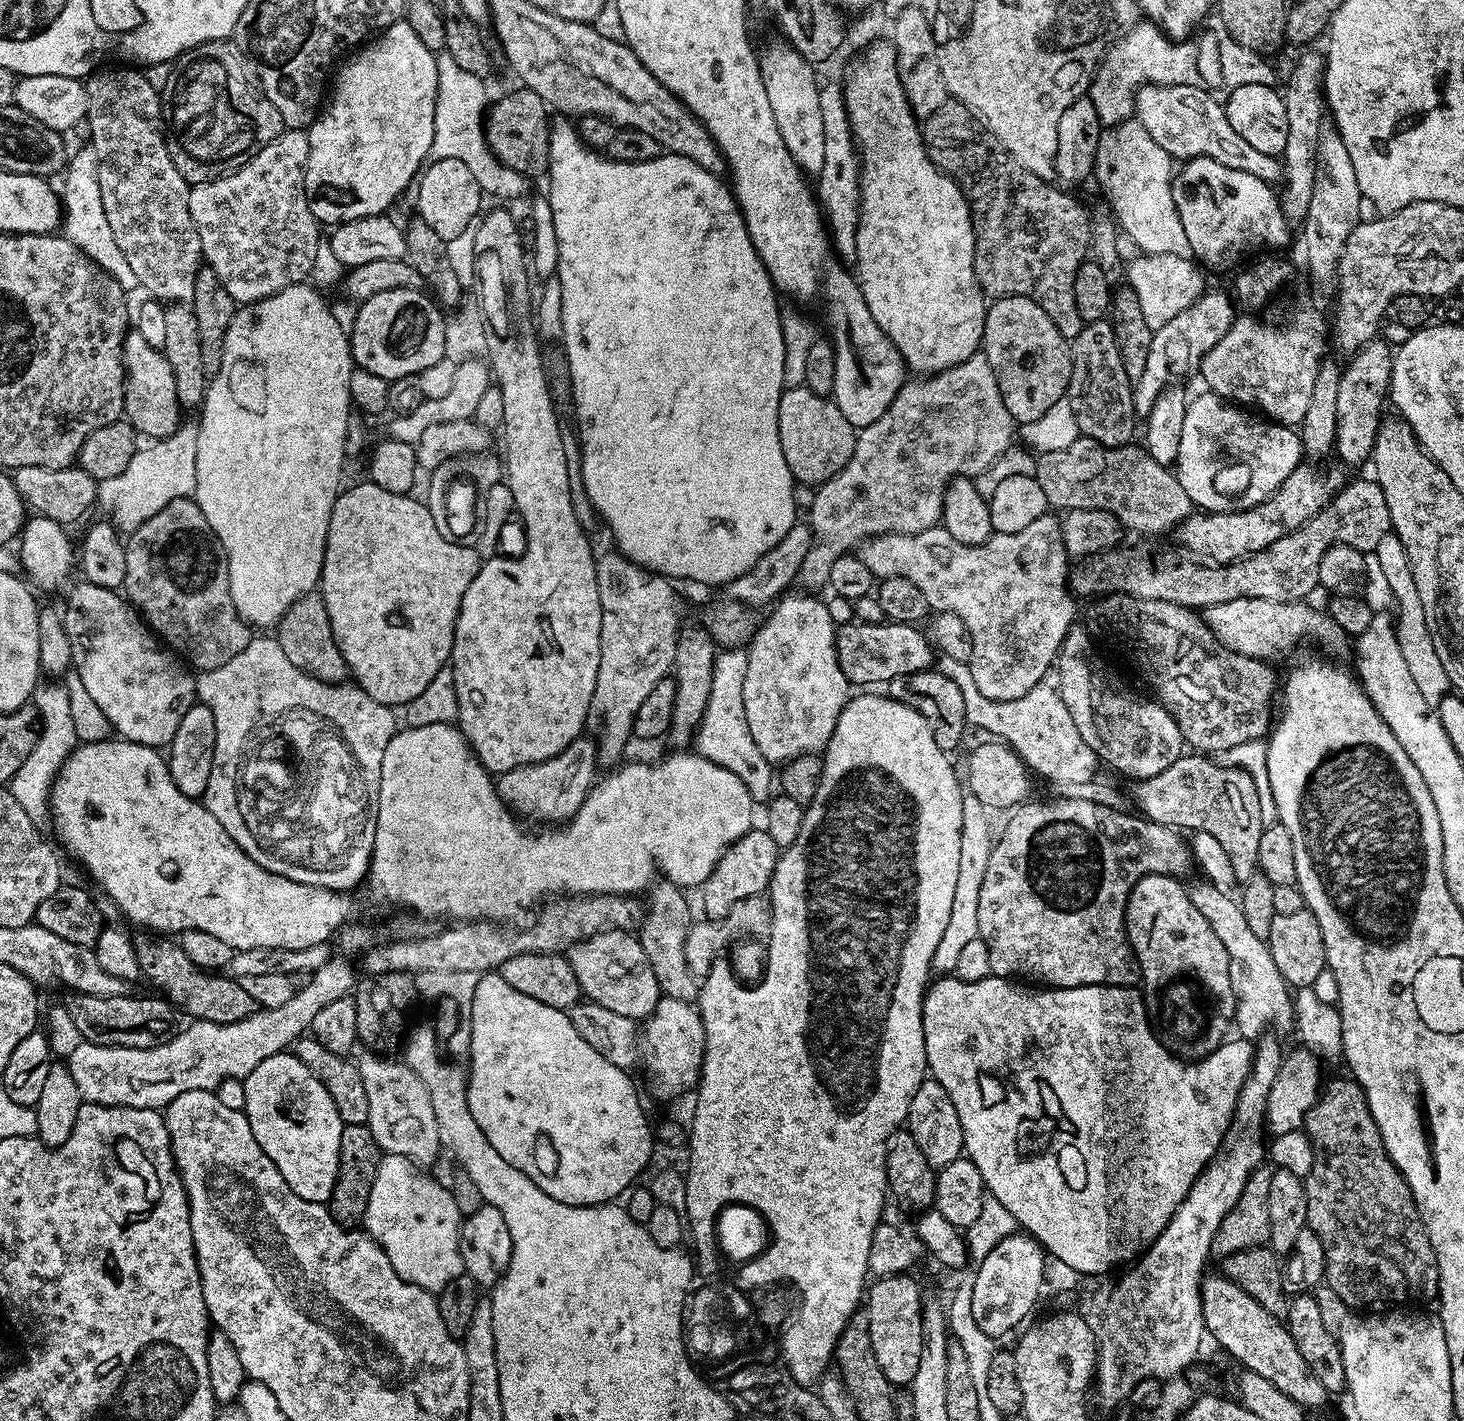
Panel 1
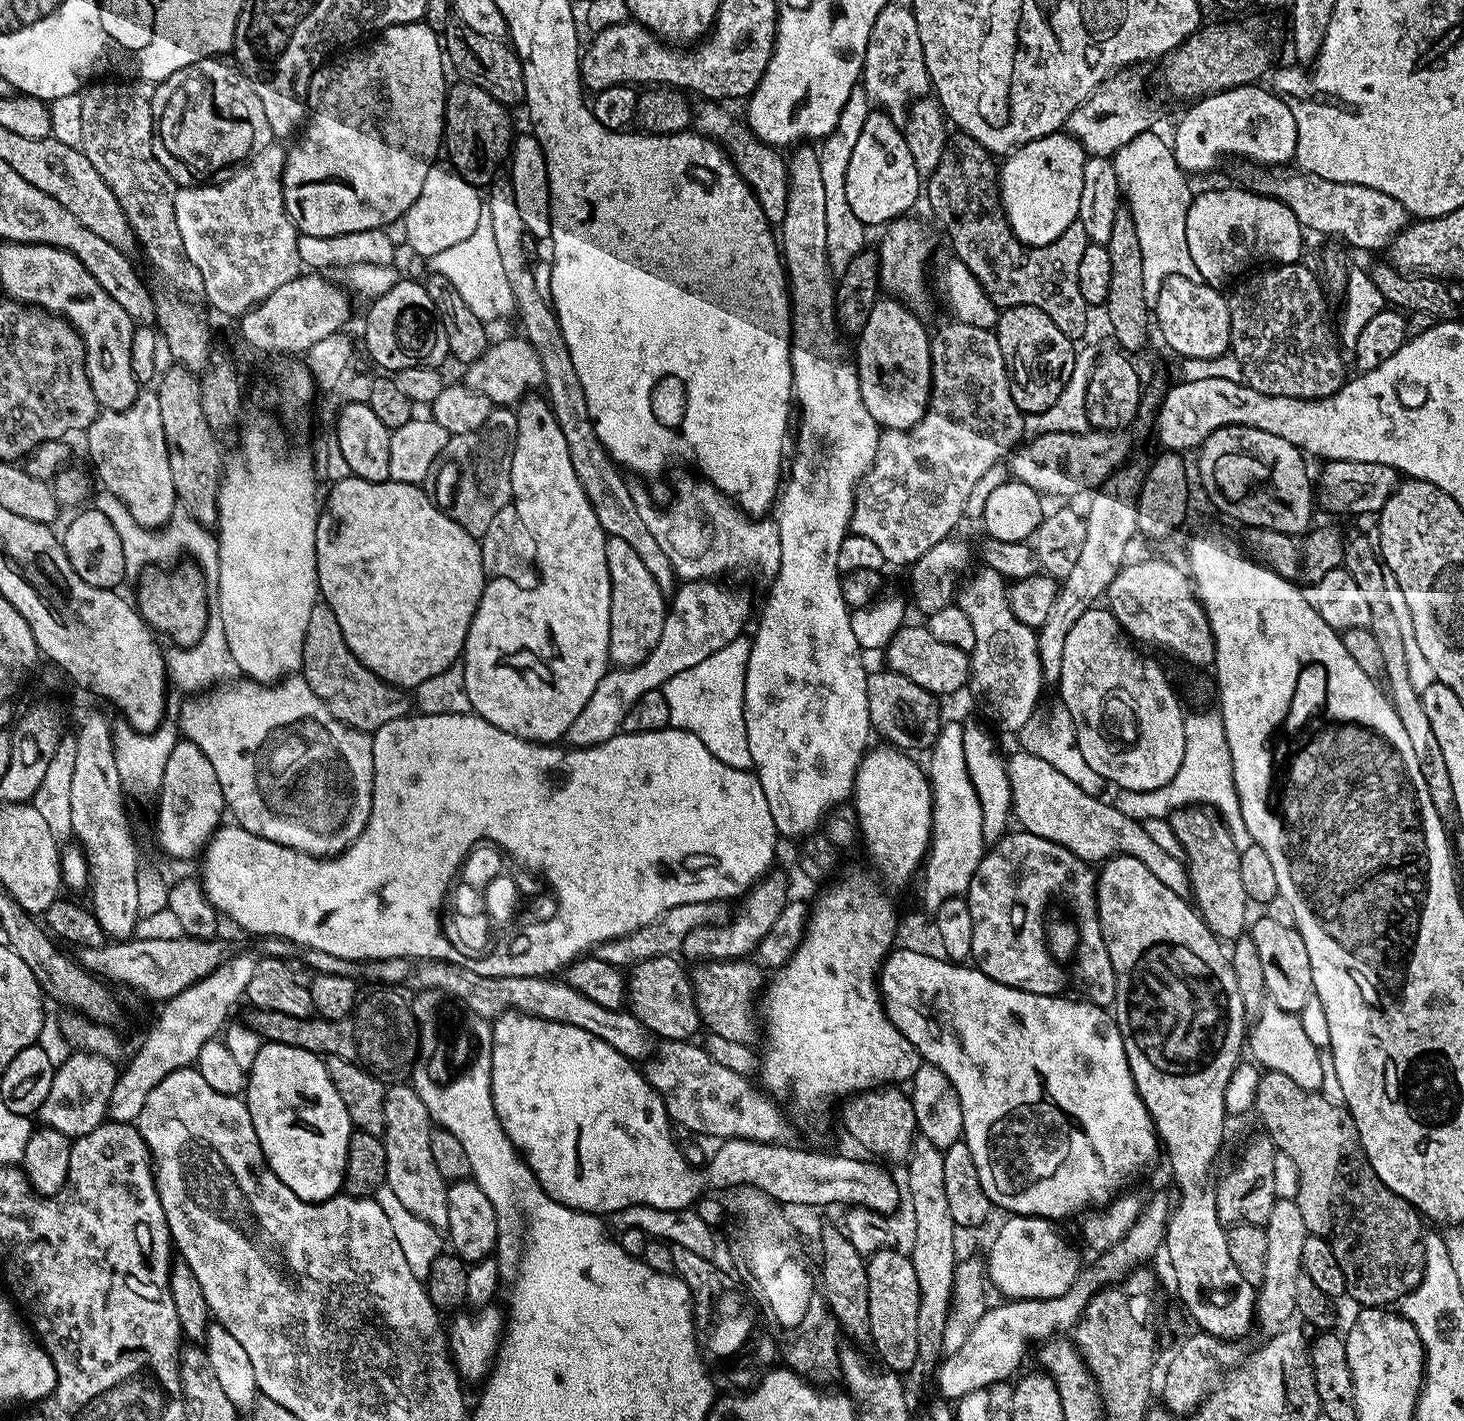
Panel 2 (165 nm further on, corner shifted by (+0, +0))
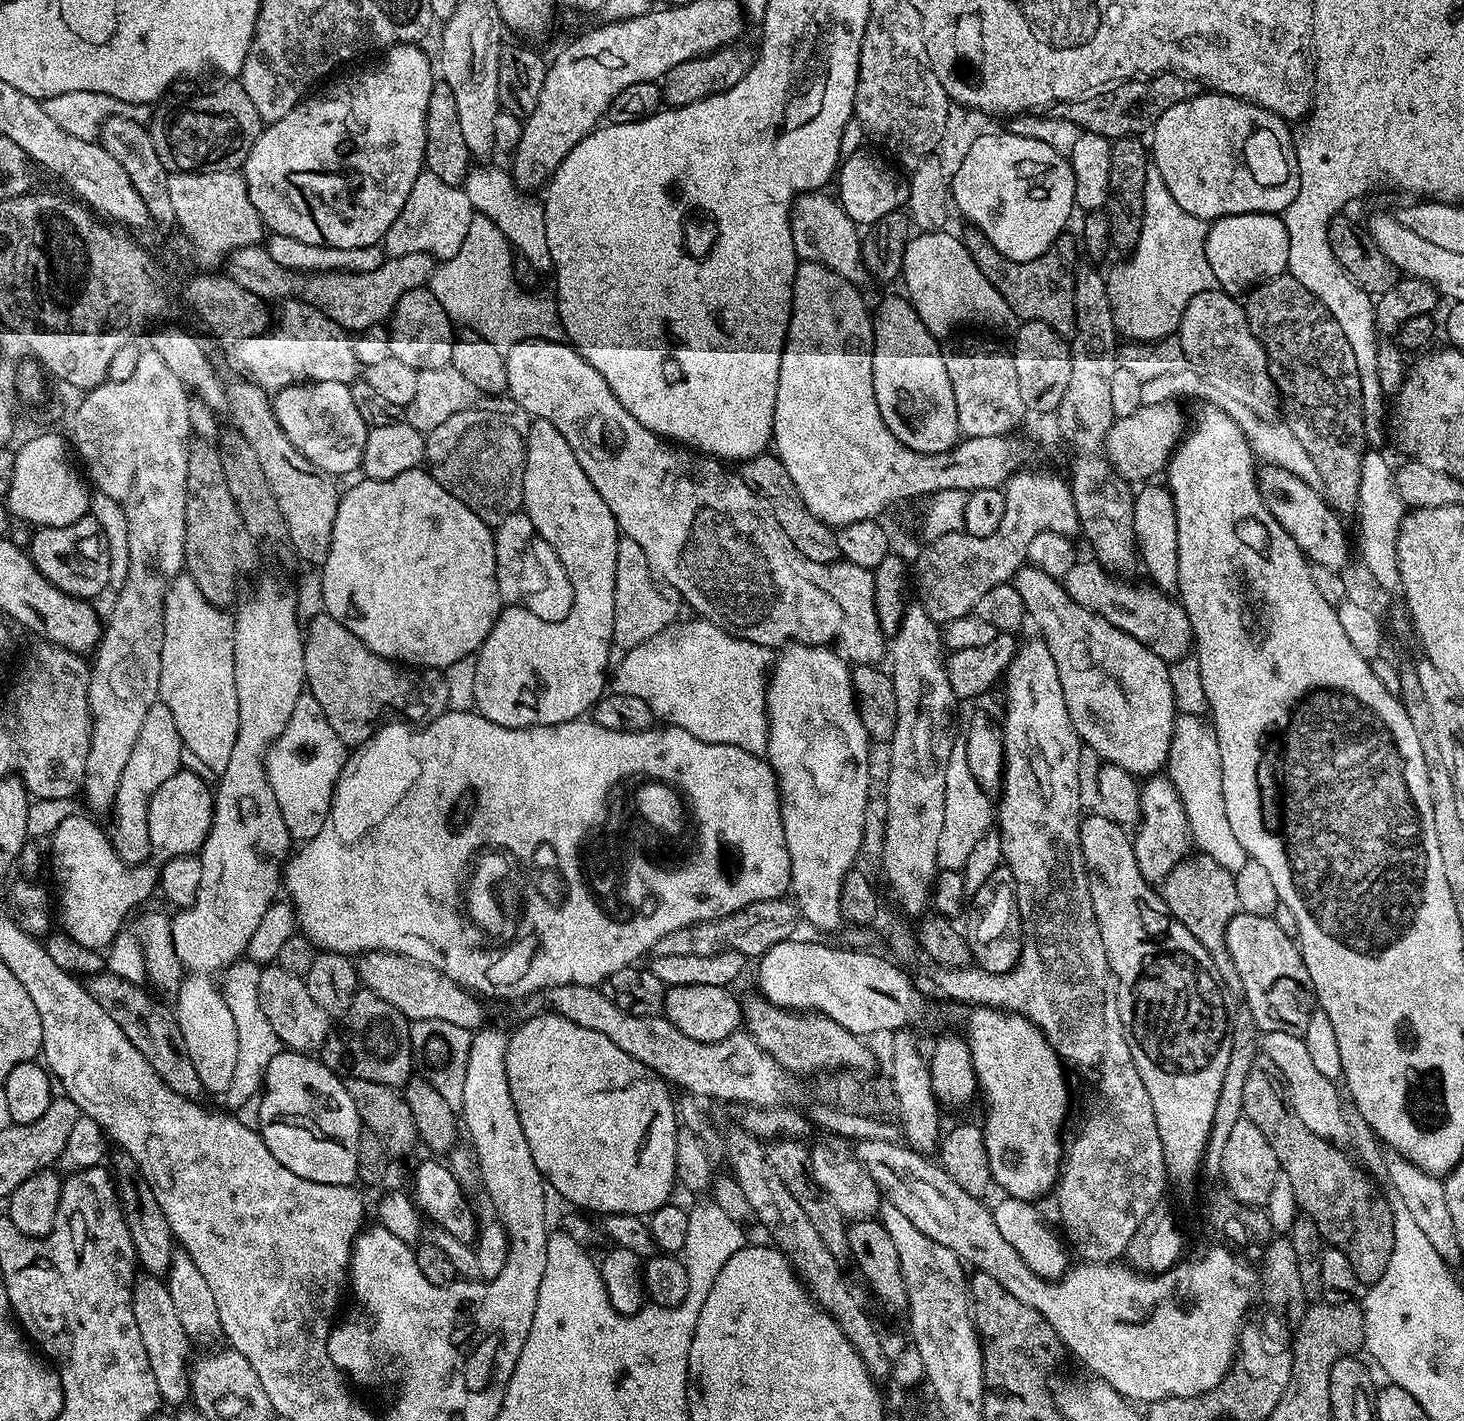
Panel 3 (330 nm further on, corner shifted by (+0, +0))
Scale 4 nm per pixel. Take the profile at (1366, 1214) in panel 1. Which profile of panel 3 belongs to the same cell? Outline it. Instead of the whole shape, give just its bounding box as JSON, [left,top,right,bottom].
[1243,1054,1395,1285]

